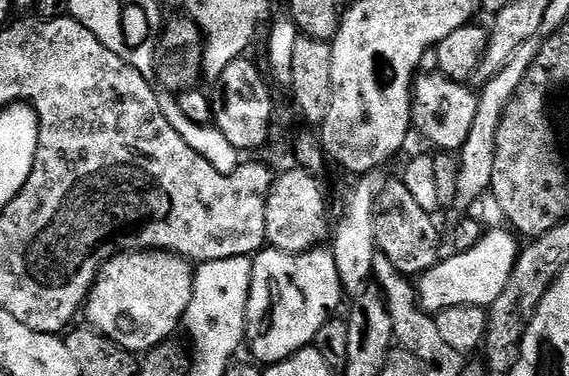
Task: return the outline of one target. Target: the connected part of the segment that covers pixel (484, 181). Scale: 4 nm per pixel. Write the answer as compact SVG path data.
M532 41L521 45L521 49L517 49L517 53L513 53L513 61L509 61L509 65L505 65L505 69L501 69L501 73L497 73L497 77L493 77L488 83L482 84L478 88L477 118L473 121L473 130L469 133L469 141L465 141L462 151L457 155L461 173L457 179L457 195L453 206L455 211L470 212L470 207L474 208L490 192L493 181L493 161L497 153L497 125L501 125L501 117L505 113L509 101L513 101L513 93L517 93L517 85L521 85L529 65L533 65L538 52L538 42Z

